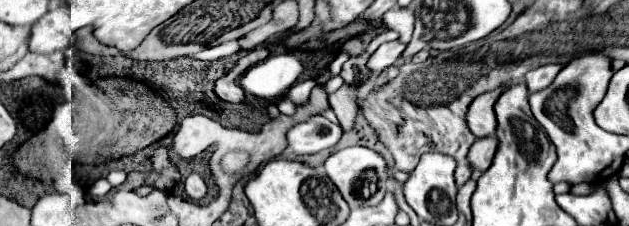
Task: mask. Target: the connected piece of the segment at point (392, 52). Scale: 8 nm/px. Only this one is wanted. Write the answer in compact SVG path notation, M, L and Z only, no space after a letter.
M385 42L385 44L381 44L381 46L371 54L367 66L369 66L369 70L373 70L373 72L381 72L381 70L385 70L387 66L395 64L395 60L399 58L401 52L403 52L401 44L397 44L397 42Z

